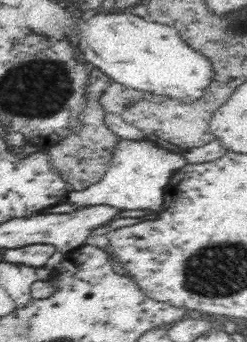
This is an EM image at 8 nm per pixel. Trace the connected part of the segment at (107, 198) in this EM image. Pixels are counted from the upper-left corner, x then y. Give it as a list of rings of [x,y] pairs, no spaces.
[[[120,139],[114,144],[112,156],[106,175],[98,183],[86,189],[69,188],[66,202],[84,207],[107,204],[121,210],[154,210],[158,212],[164,202],[164,186],[172,178],[172,174],[187,166],[186,157],[181,153],[172,153],[152,141]]]

